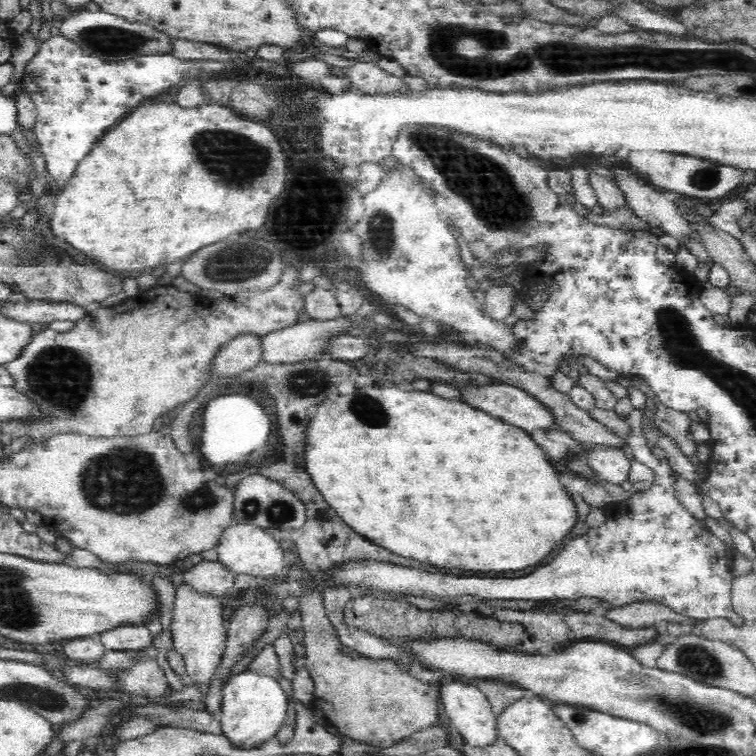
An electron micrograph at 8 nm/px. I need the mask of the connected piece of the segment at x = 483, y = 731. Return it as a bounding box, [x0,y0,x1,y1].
[437,680,498,747]

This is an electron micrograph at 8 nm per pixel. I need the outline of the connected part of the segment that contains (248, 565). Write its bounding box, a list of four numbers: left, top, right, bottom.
[215,521,283,580]

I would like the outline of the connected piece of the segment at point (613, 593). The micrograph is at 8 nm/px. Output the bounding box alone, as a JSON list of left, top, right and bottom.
[327,408,734,622]

